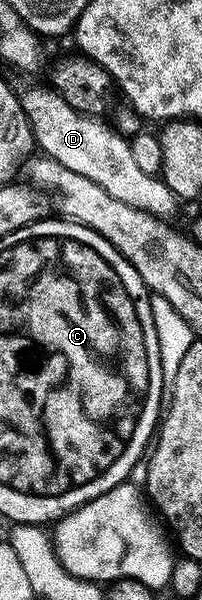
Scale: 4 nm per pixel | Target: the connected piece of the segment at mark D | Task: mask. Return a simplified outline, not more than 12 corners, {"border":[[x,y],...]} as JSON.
{"border":[[47,85],[21,111],[46,158],[174,220],[174,193],[114,126]]}

